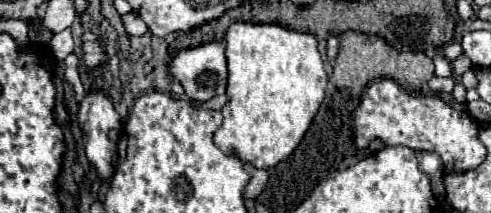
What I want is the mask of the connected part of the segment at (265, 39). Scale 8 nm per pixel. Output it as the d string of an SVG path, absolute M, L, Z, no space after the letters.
M233 22L225 36L227 48L227 104L215 144L257 168L273 168L301 142L317 114L327 86L327 74L313 34L301 34L281 24Z

